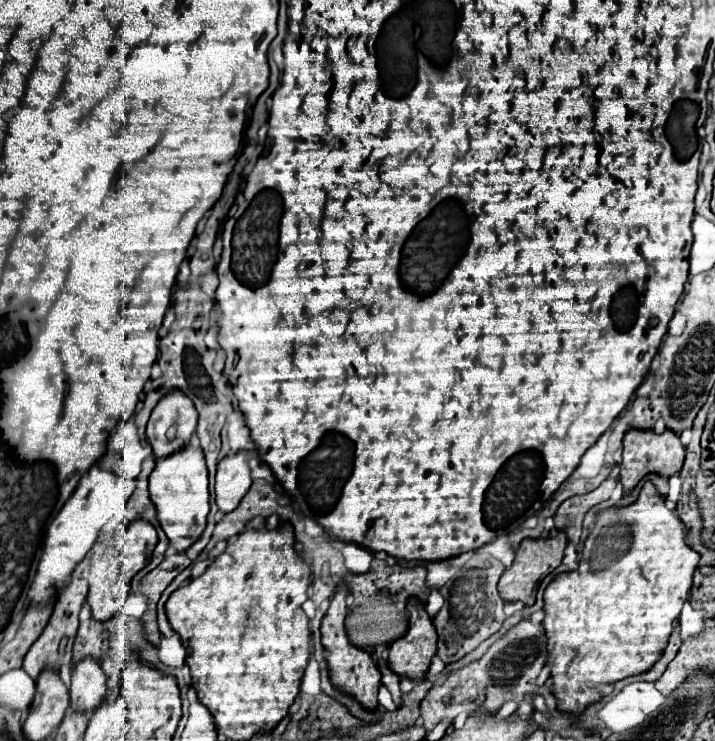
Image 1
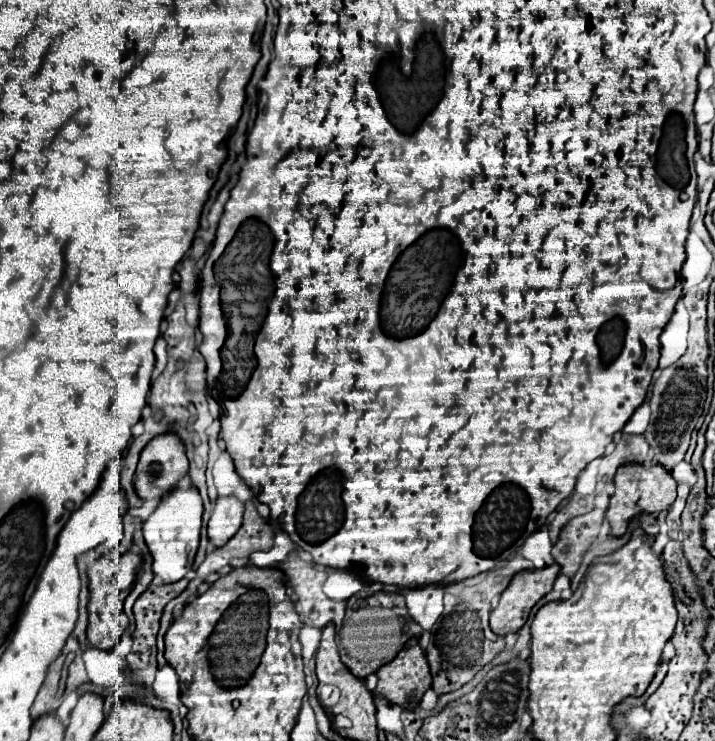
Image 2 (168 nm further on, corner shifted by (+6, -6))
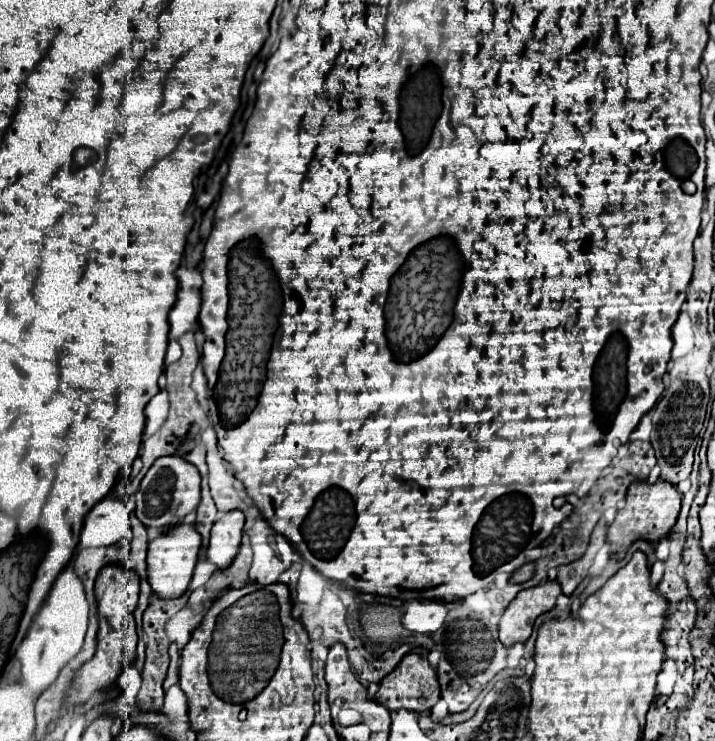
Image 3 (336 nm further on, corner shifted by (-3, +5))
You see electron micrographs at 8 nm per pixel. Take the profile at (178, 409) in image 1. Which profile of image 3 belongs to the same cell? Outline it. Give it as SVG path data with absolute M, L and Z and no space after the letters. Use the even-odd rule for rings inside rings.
M179 455L159 457L143 477L139 491L133 495L137 517L145 527L157 527L157 529L167 529L169 525L179 523L189 511L197 507L199 491L201 491L199 483L201 483L201 475L193 463L185 461Z

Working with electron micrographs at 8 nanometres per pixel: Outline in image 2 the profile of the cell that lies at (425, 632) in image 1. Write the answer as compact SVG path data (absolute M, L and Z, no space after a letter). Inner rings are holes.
M416 638L408 640L400 654L384 664L376 676L378 686L374 694L404 710L418 708L424 692L432 686L428 660Z

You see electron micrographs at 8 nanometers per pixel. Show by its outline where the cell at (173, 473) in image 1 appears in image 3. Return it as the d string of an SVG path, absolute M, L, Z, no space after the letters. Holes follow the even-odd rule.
M191 519L171 525L165 533L157 535L149 543L149 555L147 555L147 565L149 565L147 579L151 583L153 593L157 593L159 597L179 597L181 593L185 593L199 557L199 549L201 549L201 535L197 533L195 521Z

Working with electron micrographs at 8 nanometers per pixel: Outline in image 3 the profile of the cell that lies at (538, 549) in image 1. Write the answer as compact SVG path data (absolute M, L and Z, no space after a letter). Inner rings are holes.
M545 579L535 587L519 591L517 597L505 609L499 623L499 639L503 641L503 645L511 647L517 641L525 643L533 631L535 619L555 605L559 593L559 581L551 579Z

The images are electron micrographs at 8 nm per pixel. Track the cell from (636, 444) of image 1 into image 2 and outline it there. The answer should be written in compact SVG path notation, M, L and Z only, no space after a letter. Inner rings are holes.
M628 464L618 468L614 478L614 496L610 498L610 508L606 512L606 518L612 528L612 536L624 536L630 520L638 514L660 514L664 510L670 510L670 506L676 500L676 482L670 472L666 472L658 464Z

